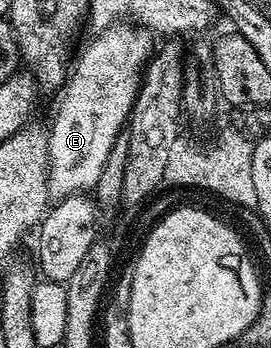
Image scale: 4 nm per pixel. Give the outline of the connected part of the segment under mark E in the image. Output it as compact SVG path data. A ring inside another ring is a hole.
M120 21L115 26L107 27L103 31L98 32L94 36L96 38L84 49L79 55L79 60L74 60L73 70L68 74L65 86L62 88L61 94L58 96L59 108L55 111L55 120L49 123L47 132L47 190L52 196L62 197L64 195L78 195L80 193L90 192L97 185L97 181L101 177L101 169L105 169L105 161L109 157L109 149L113 149L113 141L128 126L128 119L131 116L131 110L134 107L134 101L138 97L141 76L144 73L144 67L148 64L148 60L153 55L153 46L151 40L153 35L144 27L132 25L127 21Z

